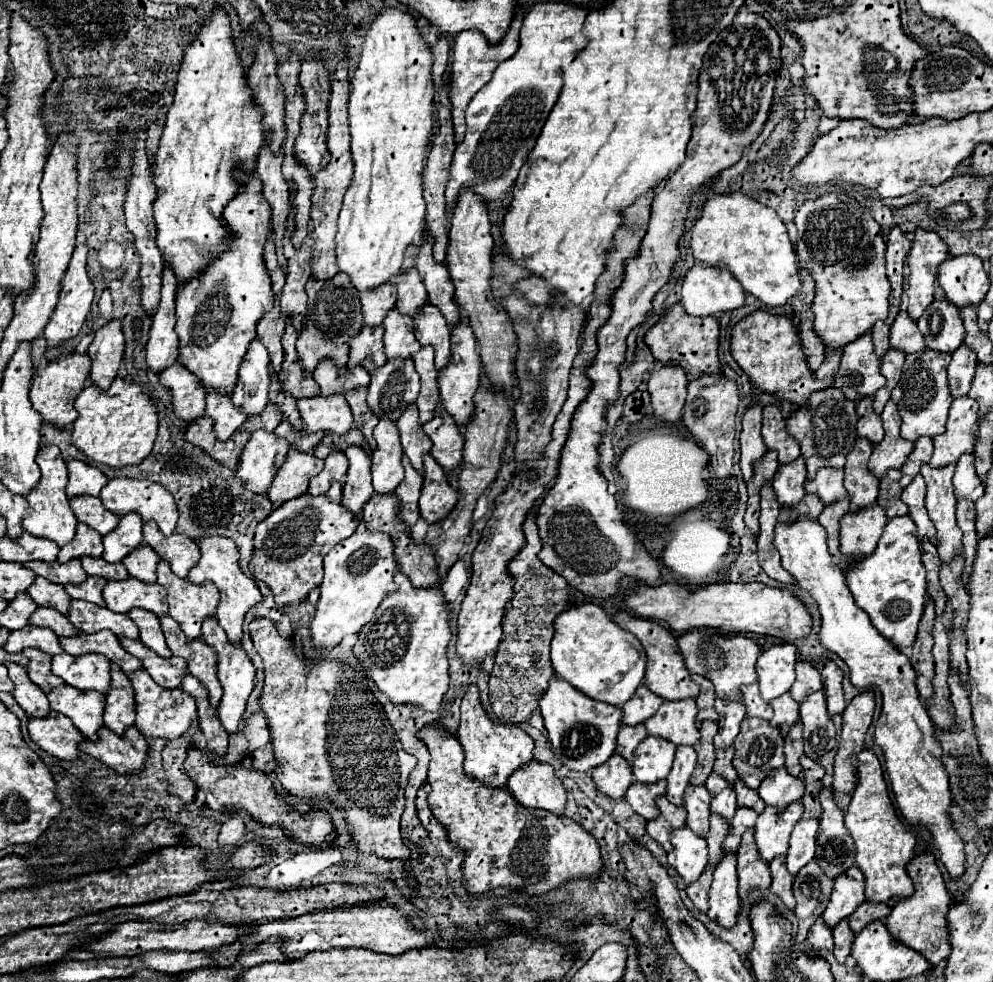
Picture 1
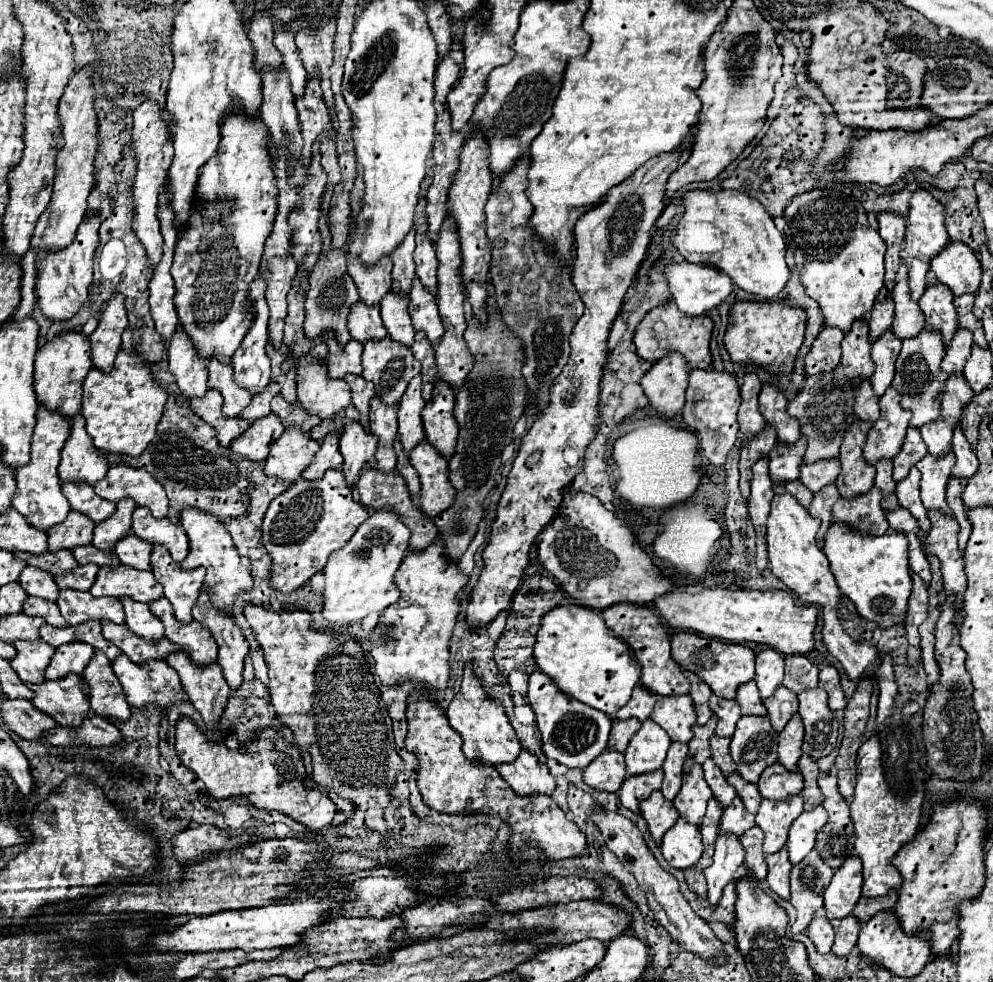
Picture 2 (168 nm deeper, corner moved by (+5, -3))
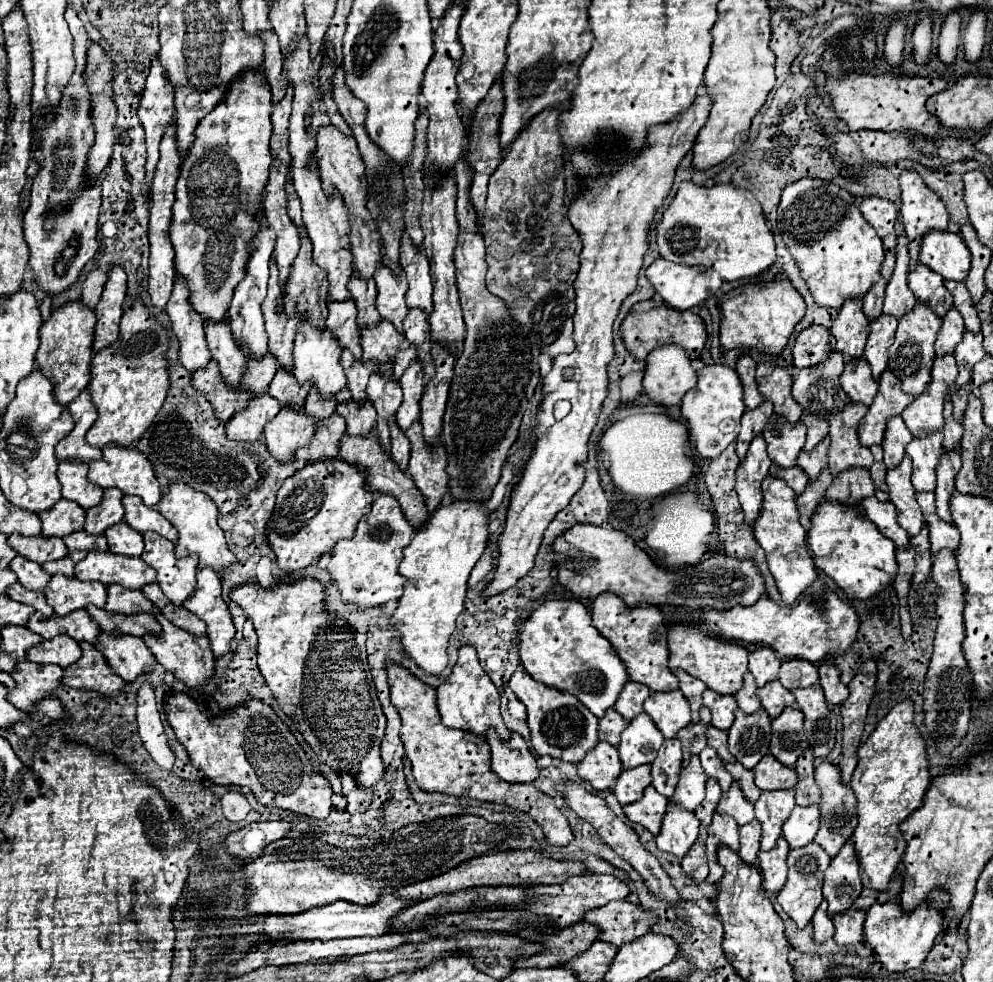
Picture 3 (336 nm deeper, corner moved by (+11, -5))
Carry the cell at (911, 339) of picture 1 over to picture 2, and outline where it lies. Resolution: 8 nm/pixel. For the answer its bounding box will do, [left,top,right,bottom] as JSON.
[892,279,924,339]

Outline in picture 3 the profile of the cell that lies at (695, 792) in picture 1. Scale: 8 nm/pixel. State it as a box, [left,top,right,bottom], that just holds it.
[670,755,706,811]

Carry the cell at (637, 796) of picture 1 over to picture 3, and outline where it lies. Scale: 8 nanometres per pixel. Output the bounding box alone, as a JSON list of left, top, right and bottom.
[614,765,652,805]

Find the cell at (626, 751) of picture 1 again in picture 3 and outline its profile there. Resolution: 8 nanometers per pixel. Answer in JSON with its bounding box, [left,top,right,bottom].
[600,709,628,747]

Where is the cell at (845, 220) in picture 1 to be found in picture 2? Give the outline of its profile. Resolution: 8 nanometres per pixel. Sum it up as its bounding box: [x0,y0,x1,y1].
[784,189,884,333]

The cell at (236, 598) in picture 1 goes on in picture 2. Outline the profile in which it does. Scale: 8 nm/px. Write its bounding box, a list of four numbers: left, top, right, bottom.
[180,509,252,611]

